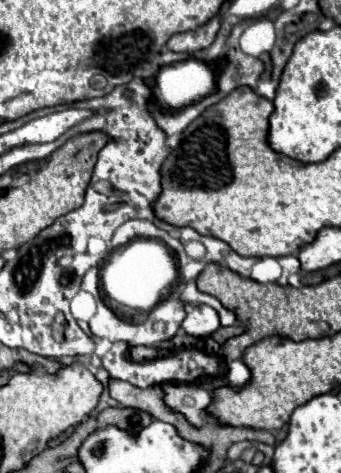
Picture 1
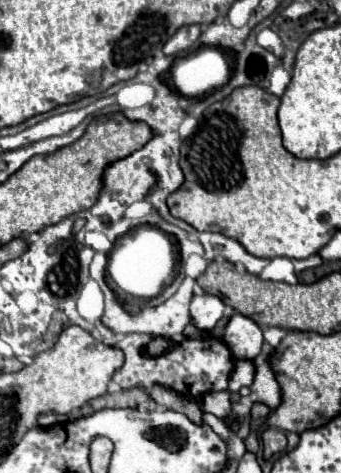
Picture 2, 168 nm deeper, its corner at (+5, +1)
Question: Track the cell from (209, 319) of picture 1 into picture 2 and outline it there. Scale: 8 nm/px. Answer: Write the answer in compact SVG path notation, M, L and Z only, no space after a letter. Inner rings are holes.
M209 293L191 299L191 321L201 331L211 331L225 313L225 303Z

